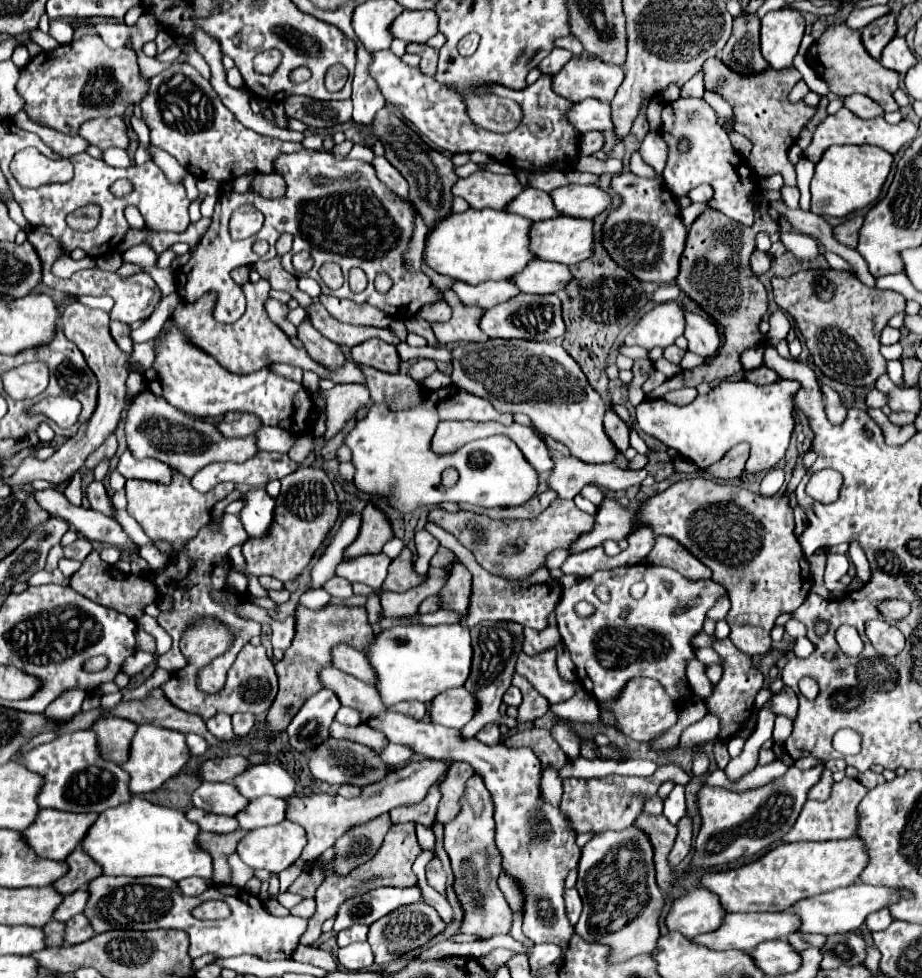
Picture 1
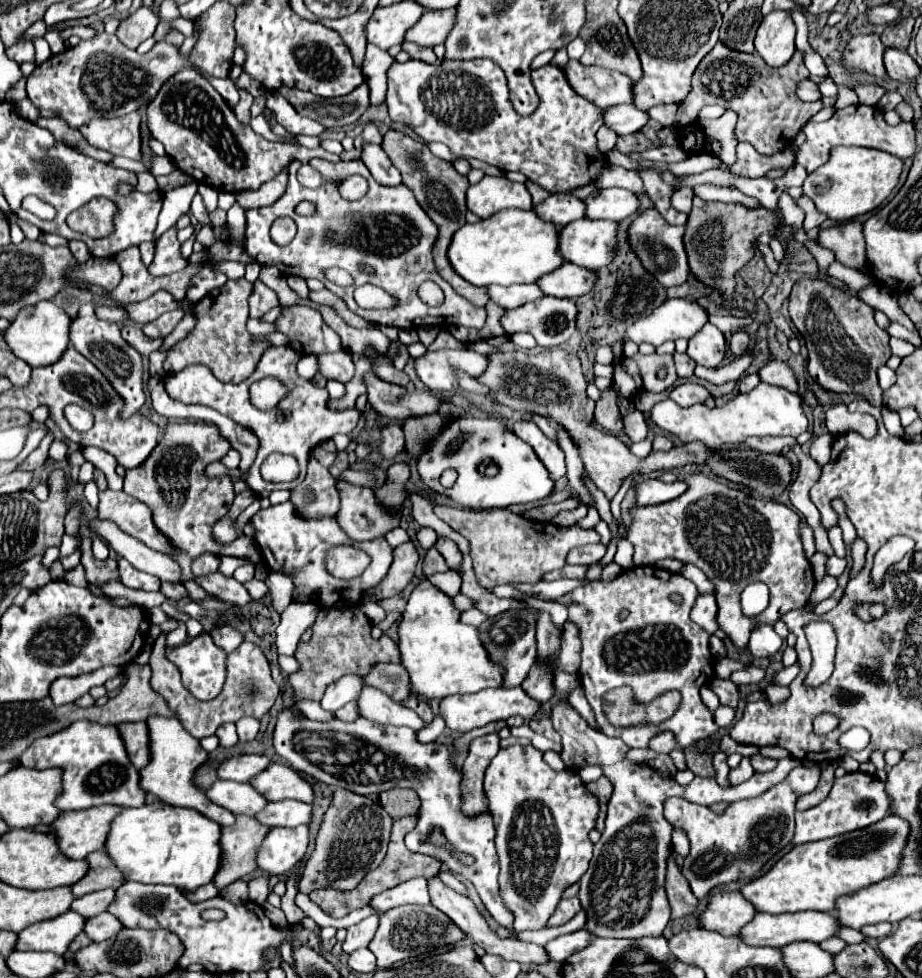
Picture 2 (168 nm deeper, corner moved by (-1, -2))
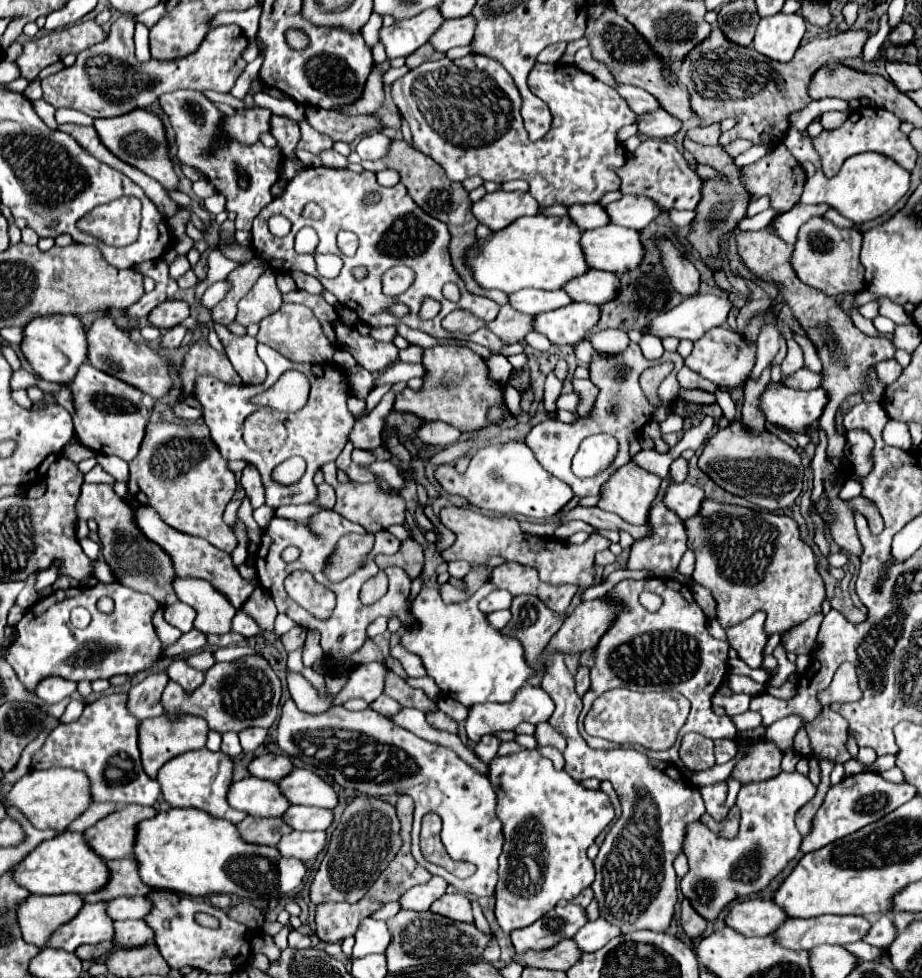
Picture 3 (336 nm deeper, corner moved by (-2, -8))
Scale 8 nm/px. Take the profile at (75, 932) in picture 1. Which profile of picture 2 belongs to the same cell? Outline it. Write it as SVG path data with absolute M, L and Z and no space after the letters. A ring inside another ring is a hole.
M102 912L102 914L94 916L94 918L88 918L86 924L84 924L84 932L92 942L104 942L110 936L114 936L120 928L122 926L120 926L118 918L108 914L108 912Z

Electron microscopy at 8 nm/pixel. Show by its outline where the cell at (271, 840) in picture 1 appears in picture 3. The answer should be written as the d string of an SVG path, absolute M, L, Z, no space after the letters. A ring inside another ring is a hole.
M297 832L283 836L279 842L279 852L283 856L297 856L299 860L315 860L325 850L325 832Z

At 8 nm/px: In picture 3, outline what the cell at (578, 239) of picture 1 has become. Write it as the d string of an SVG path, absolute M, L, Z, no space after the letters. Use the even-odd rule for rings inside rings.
M617 224L583 232L581 246L585 248L585 258L591 268L609 270L615 274L635 270L645 256L639 232Z

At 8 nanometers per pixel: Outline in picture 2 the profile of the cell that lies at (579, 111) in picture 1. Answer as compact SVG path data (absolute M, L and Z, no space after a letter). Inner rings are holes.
M620 104L620 106L604 108L604 126L612 128L620 136L640 132L648 120L650 120L648 114L638 110L632 104Z

